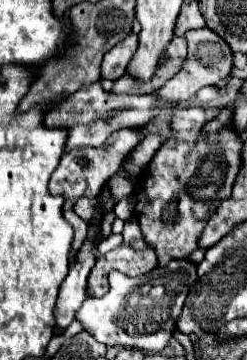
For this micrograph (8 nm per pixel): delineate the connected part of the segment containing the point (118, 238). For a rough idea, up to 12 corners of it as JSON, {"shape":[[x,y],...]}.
{"shape":[[110,235],[98,245],[98,253],[106,255],[122,243],[122,235]]}

